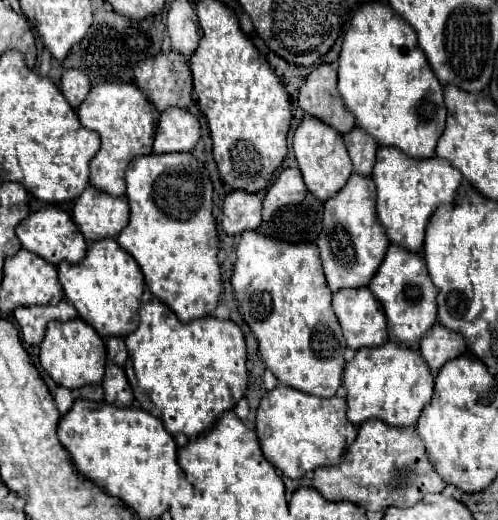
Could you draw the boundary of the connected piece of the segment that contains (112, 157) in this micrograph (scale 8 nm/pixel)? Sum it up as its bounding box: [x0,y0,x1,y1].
[77,83,159,197]

